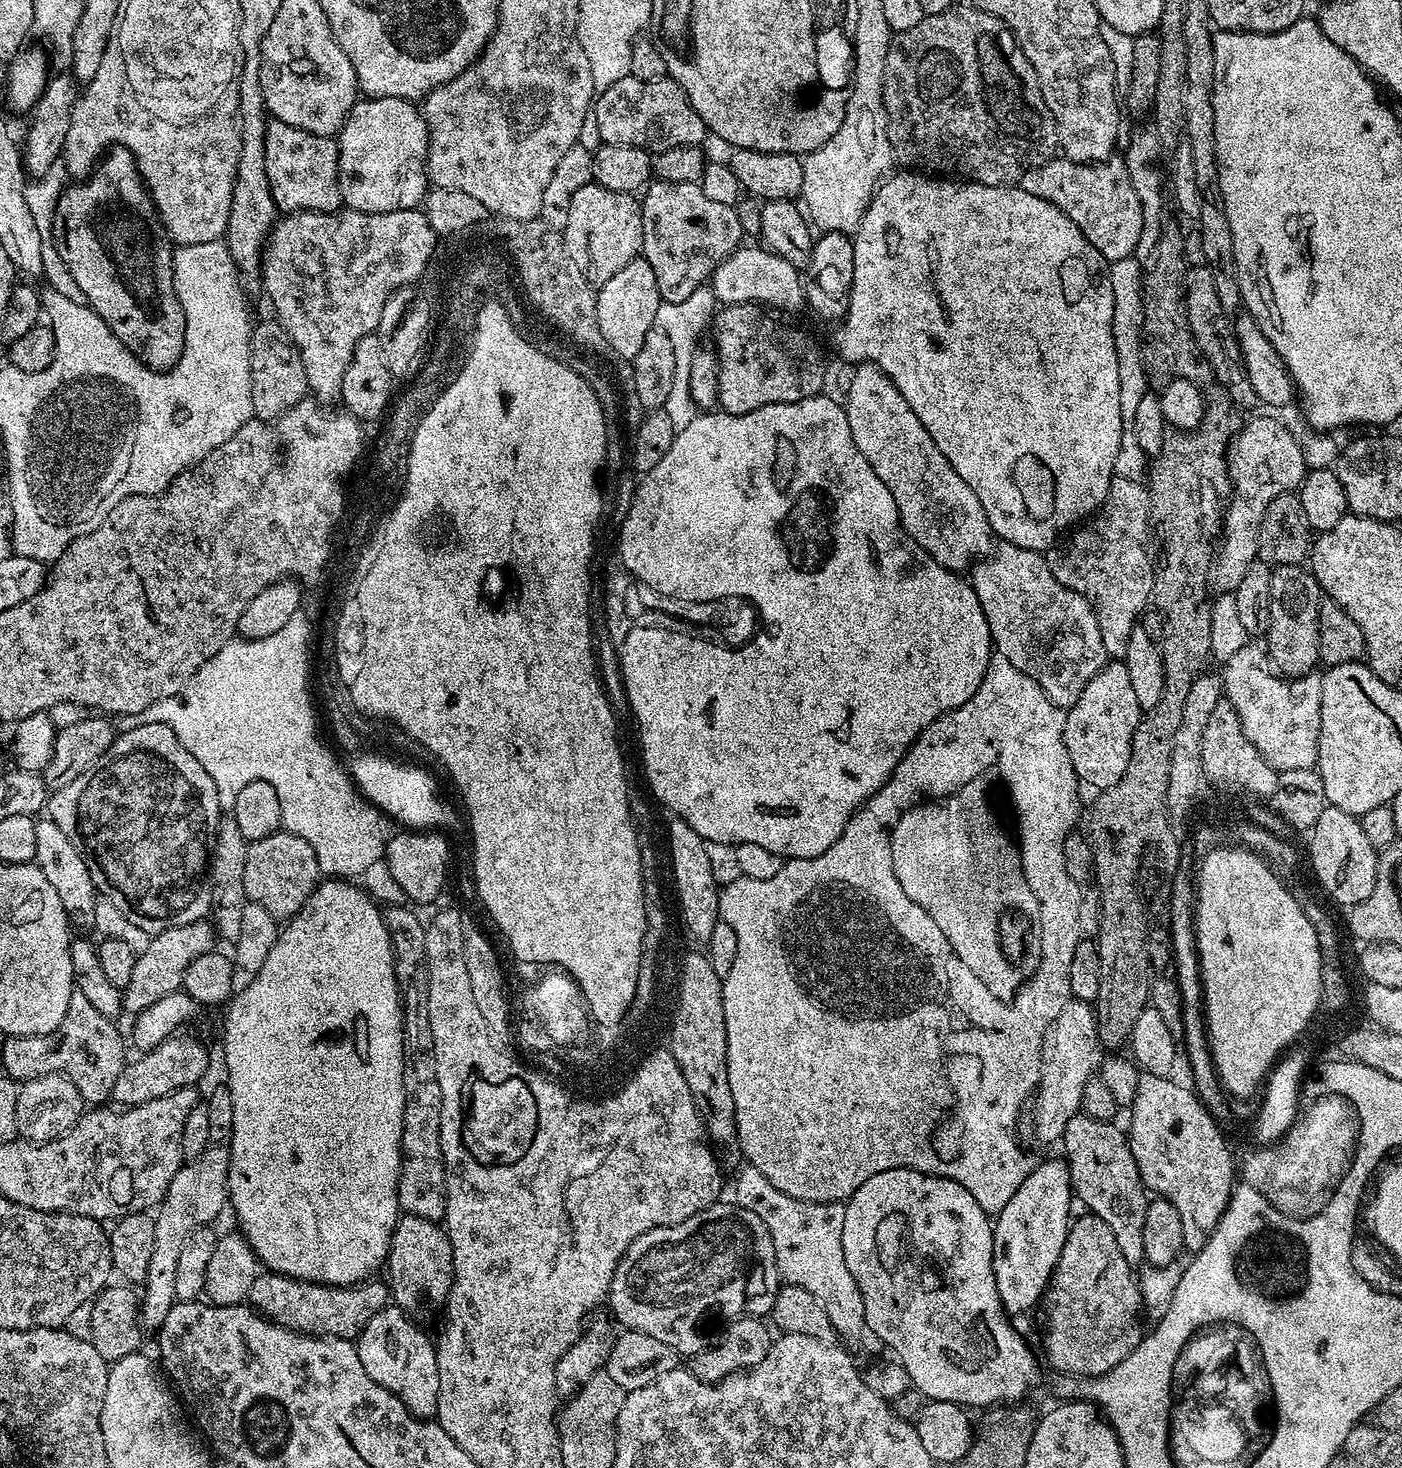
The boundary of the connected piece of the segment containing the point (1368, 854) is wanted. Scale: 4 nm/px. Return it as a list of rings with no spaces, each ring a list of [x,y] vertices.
[[[1329,806],[1322,810],[1318,822],[1314,822],[1311,836],[1308,852],[1312,855],[1312,868],[1316,871],[1317,882],[1343,906],[1351,906],[1370,898],[1378,878],[1378,850],[1370,846],[1359,819],[1346,814],[1346,810]]]

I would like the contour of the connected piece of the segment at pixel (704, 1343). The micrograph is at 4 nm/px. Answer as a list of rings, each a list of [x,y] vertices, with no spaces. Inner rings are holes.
[[[717,1202],[711,1208],[702,1210],[698,1214],[694,1214],[690,1218],[686,1218],[678,1224],[671,1224],[668,1228],[655,1228],[646,1234],[642,1234],[636,1241],[628,1247],[626,1254],[620,1259],[620,1265],[616,1267],[616,1273],[612,1279],[612,1285],[608,1291],[607,1307],[612,1307],[612,1312],[618,1319],[624,1323],[625,1329],[634,1332],[645,1332],[650,1334],[650,1338],[658,1338],[658,1342],[666,1342],[666,1346],[670,1346],[673,1352],[681,1357],[691,1358],[699,1355],[709,1347],[708,1331],[715,1326],[716,1320],[724,1320],[723,1322],[731,1322],[739,1320],[745,1315],[744,1307],[748,1304],[748,1295],[752,1292],[752,1312],[751,1315],[756,1318],[764,1318],[771,1313],[773,1306],[776,1304],[776,1295],[780,1293],[782,1281],[780,1271],[778,1270],[778,1262],[774,1254],[774,1242],[770,1242],[770,1230],[766,1230],[766,1222],[762,1222],[762,1218],[758,1218],[758,1214],[754,1214],[745,1208],[737,1208],[731,1203]]]

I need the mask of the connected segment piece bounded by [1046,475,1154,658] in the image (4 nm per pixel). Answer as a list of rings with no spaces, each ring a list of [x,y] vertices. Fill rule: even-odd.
[[[1113,475],[1110,490],[1095,515],[1047,549],[1046,559],[1054,578],[1058,578],[1062,586],[1082,594],[1094,610],[1098,630],[1102,634],[1102,646],[1109,657],[1123,658],[1126,646],[1130,643],[1130,630],[1137,628],[1138,621],[1149,607],[1154,586],[1154,556],[1150,551],[1147,487],[1141,481]]]

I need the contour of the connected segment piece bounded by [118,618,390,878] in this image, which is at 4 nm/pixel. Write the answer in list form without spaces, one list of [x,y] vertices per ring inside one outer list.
[[[301,618],[293,619],[288,628],[284,628],[284,631],[280,632],[279,636],[267,636],[257,640],[233,638],[229,640],[226,646],[222,646],[222,650],[218,650],[218,654],[214,654],[214,658],[210,658],[210,662],[206,662],[196,671],[194,678],[190,678],[190,682],[184,687],[182,698],[180,696],[171,696],[162,702],[154,702],[154,706],[150,706],[146,712],[119,717],[118,728],[120,732],[129,732],[138,726],[150,726],[151,724],[170,726],[170,730],[174,730],[174,734],[178,734],[178,742],[182,742],[182,746],[186,746],[186,750],[190,750],[190,754],[194,754],[194,758],[198,758],[202,770],[206,770],[206,774],[210,774],[210,778],[214,778],[221,809],[231,809],[238,790],[242,790],[242,786],[246,786],[246,782],[258,782],[259,780],[270,782],[270,786],[274,786],[275,792],[278,793],[278,802],[282,802],[283,831],[298,834],[302,838],[306,838],[306,842],[310,842],[310,846],[314,850],[314,858],[318,858],[321,873],[328,878],[358,878],[362,874],[362,870],[368,869],[374,862],[385,859],[390,839],[390,831],[388,832],[389,821],[386,819],[385,814],[359,791],[353,783],[349,769],[345,765],[343,768],[336,761],[335,754],[324,745],[327,743],[321,736],[313,733],[313,727],[318,722],[318,716],[316,716],[315,710],[312,709],[312,692],[308,689],[310,667],[305,663],[305,645],[307,641],[308,624]]]

